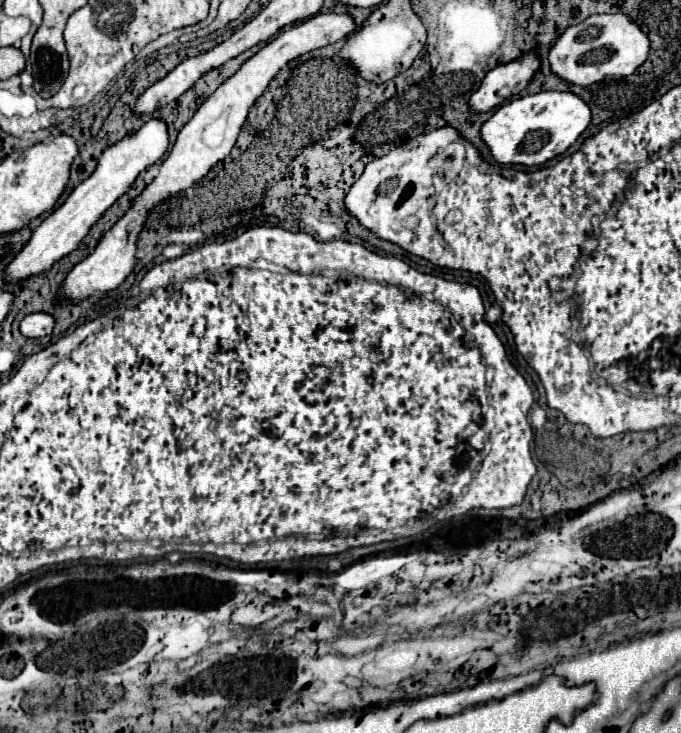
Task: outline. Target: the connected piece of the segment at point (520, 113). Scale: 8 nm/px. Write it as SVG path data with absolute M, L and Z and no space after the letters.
M543 91L513 99L499 107L481 127L481 137L499 163L533 167L565 153L589 125L591 109L579 95L569 91Z

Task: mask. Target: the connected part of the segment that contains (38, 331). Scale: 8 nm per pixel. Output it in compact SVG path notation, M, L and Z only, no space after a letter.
M45 311L29 313L21 321L21 333L25 337L45 337L45 335L51 335L53 327L55 327L55 317L45 313Z

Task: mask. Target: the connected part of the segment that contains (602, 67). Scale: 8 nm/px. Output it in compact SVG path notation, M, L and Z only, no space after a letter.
M603 13L591 15L579 25L569 27L549 51L551 71L559 75L567 83L575 85L591 85L597 81L623 79L635 73L651 51L649 37L641 31L641 27L625 13Z

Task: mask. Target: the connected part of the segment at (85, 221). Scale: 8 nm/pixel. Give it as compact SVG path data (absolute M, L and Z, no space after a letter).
M151 119L147 121L137 133L127 135L123 141L119 141L117 145L109 147L103 151L97 169L93 171L93 175L89 179L85 179L83 183L79 183L69 197L65 199L65 203L61 207L57 207L39 227L37 231L31 235L29 243L15 255L15 259L9 263L9 267L5 269L7 279L27 279L31 275L39 275L51 269L51 265L55 261L59 261L61 257L65 257L67 253L71 253L73 249L77 249L77 245L81 243L81 239L87 235L87 231L91 229L91 225L97 223L97 219L133 185L133 181L137 179L137 175L147 169L149 165L157 163L163 153L167 151L169 139L167 139L167 127L163 121L159 119Z

